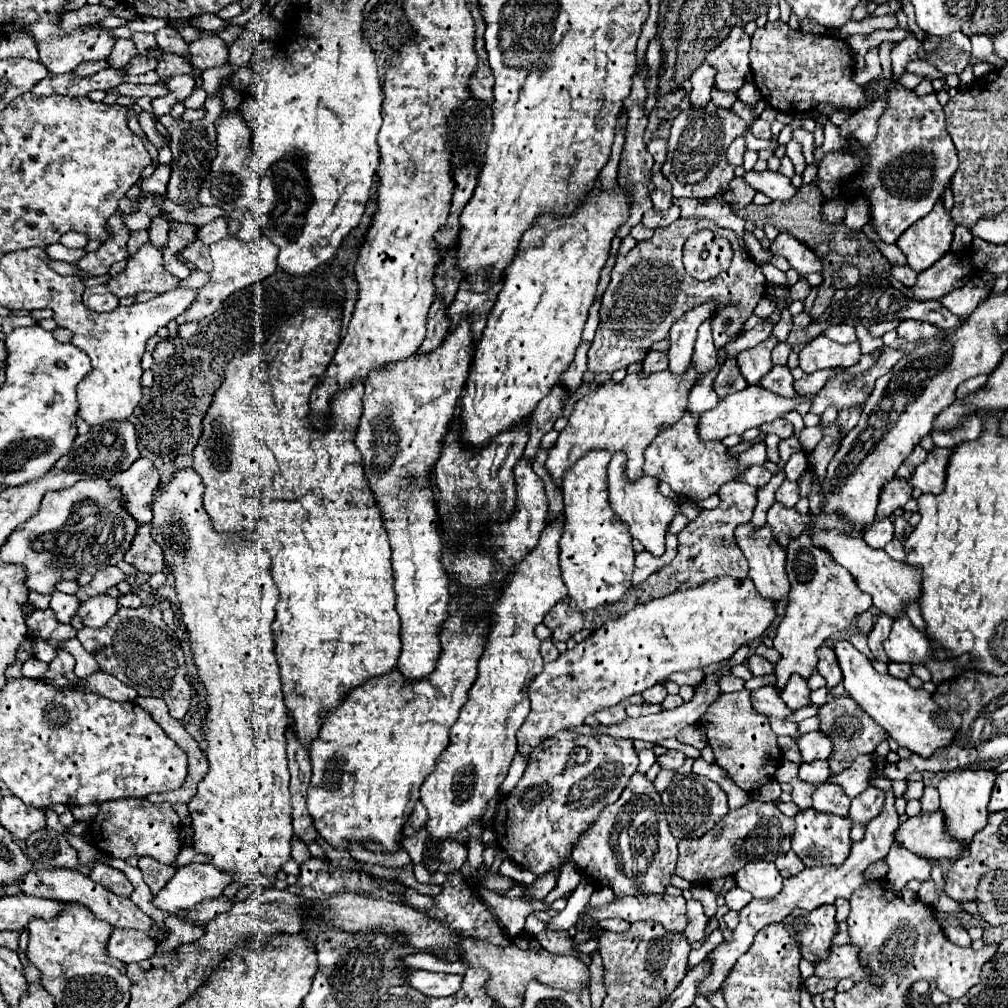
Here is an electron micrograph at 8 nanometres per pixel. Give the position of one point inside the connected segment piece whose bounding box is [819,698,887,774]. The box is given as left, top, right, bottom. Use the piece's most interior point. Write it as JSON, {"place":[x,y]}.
{"place":[854,733]}

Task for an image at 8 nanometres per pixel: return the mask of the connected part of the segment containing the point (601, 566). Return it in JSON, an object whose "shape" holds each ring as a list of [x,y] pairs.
{"shape":[[[589,452],[571,466],[563,478],[561,494],[565,502],[565,530],[559,540],[561,576],[569,590],[569,606],[573,610],[597,610],[623,598],[631,586],[633,548],[625,524],[613,516],[607,496],[607,464],[611,454]]]}

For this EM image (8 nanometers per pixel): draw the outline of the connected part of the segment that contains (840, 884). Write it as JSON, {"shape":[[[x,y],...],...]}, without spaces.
{"shape":[[[877,776],[873,780],[873,786],[881,788],[887,792],[887,798],[885,798],[885,808],[881,810],[881,814],[867,824],[867,830],[865,830],[865,838],[857,844],[853,844],[851,848],[851,854],[849,858],[841,864],[841,866],[817,866],[817,868],[805,868],[803,872],[795,874],[795,876],[789,876],[785,878],[785,884],[783,884],[783,890],[771,898],[771,900],[753,900],[749,902],[741,912],[739,912],[739,926],[733,930],[733,938],[731,940],[725,940],[723,944],[719,944],[713,952],[713,956],[709,956],[713,960],[713,968],[711,968],[711,974],[701,982],[699,986],[699,992],[703,996],[707,996],[709,992],[713,990],[719,990],[723,980],[727,978],[729,970],[733,968],[733,964],[737,962],[737,958],[741,954],[745,954],[749,950],[749,946],[753,944],[753,938],[759,930],[763,930],[765,926],[769,924],[775,924],[775,922],[781,922],[781,918],[785,918],[793,908],[817,908],[817,904],[833,904],[837,896],[841,898],[849,898],[857,888],[865,886],[865,884],[871,884],[873,878],[867,878],[865,876],[865,870],[877,862],[877,860],[883,860],[893,844],[893,832],[897,830],[897,824],[899,824],[899,814],[895,812],[895,794],[891,790],[891,780],[885,780],[883,776]]]}

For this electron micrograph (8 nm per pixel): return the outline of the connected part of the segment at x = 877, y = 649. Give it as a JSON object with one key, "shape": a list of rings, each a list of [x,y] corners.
{"shape":[[[879,614],[879,616],[877,616],[877,622],[875,622],[875,628],[873,628],[871,634],[869,634],[869,648],[871,648],[873,656],[875,656],[877,660],[881,660],[881,662],[887,658],[885,652],[883,652],[883,642],[887,640],[887,636],[889,636],[889,632],[891,632],[891,624],[893,624],[893,620],[891,620],[889,616]]]}

